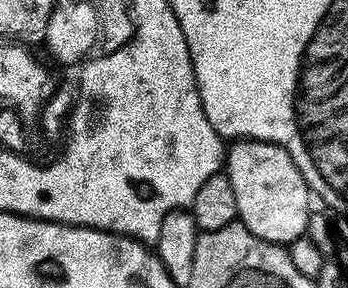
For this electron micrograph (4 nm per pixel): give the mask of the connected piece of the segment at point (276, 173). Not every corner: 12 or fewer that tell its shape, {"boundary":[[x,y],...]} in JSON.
{"boundary":[[239,138],[228,174],[242,226],[303,238],[312,192],[285,147]]}

